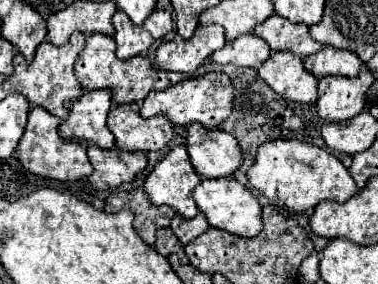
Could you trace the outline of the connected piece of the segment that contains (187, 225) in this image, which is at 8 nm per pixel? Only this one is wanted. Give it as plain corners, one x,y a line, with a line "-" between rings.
200,212
196,218
192,218
192,220
186,220
186,218
182,218
182,216
174,216
172,218
172,224
170,224
170,228
174,230
174,234
178,236
178,240
182,242
182,246
186,246
188,242
192,242
194,238
198,238
200,234
204,234
206,230
208,230
208,222
206,222
206,216

